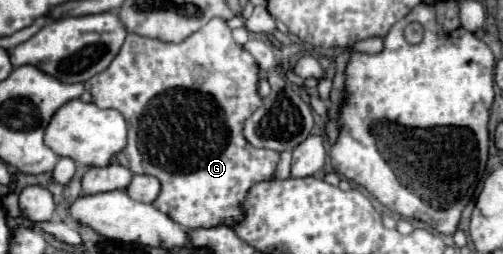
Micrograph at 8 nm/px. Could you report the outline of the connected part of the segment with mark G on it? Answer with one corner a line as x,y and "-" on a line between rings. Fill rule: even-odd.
212,18
202,30
194,32
180,44
128,34
124,48
118,52
110,66
92,76
86,84
92,102
100,108
118,110
128,122
128,144
122,152
114,154
110,164
120,164
134,174
156,176
162,184
154,206
170,216
174,222
190,228
210,228
242,220
240,202
252,184
268,180
280,158
278,152
258,150
248,146
242,136
244,120
262,104
258,96
258,64
252,54
232,40
232,32
224,18

